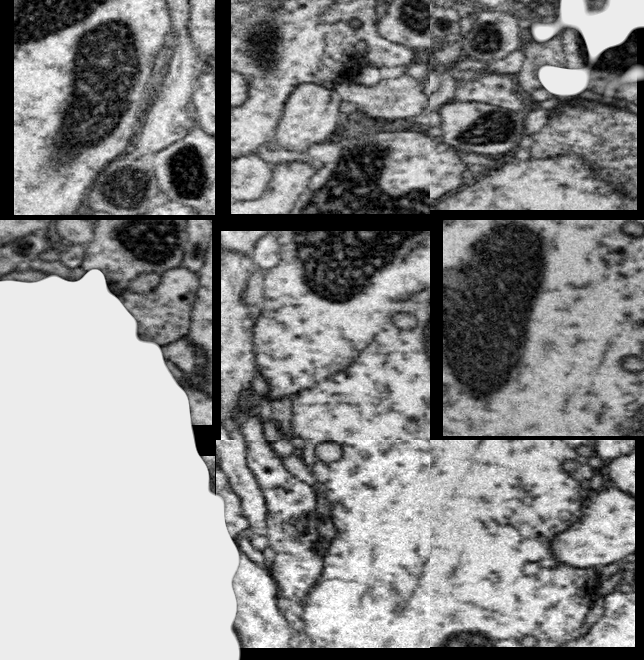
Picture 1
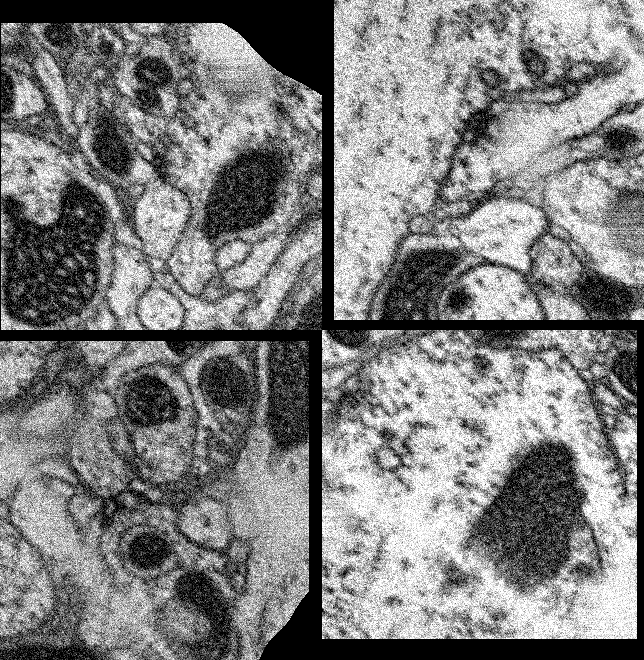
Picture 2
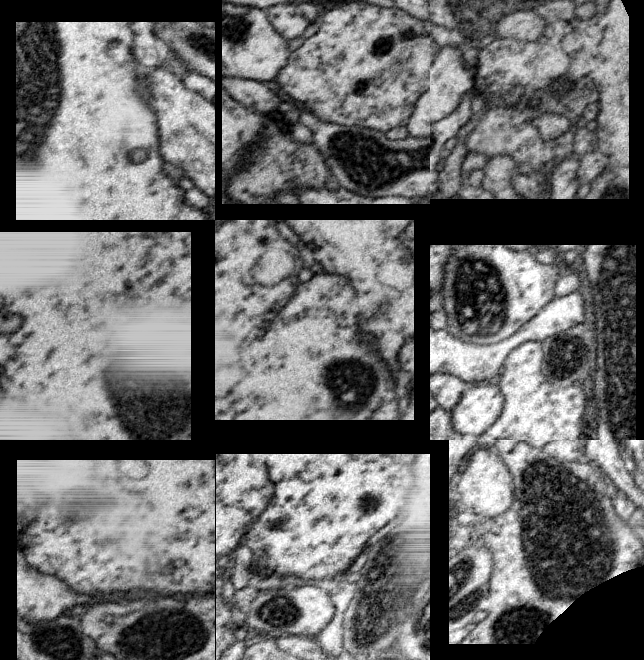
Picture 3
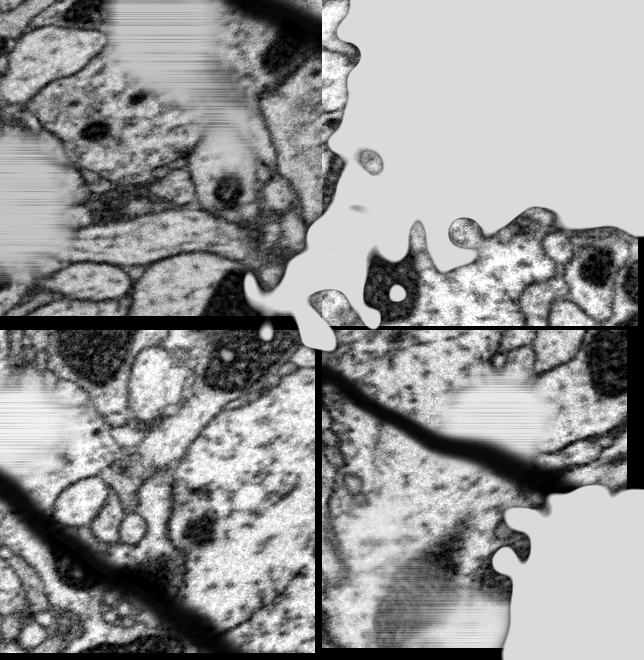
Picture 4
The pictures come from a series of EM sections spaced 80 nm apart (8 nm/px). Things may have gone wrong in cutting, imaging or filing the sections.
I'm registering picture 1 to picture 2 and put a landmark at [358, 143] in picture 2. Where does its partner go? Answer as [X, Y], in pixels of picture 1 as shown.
[403, 630]

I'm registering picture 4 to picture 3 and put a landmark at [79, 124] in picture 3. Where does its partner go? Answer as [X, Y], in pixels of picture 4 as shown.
[393, 534]

